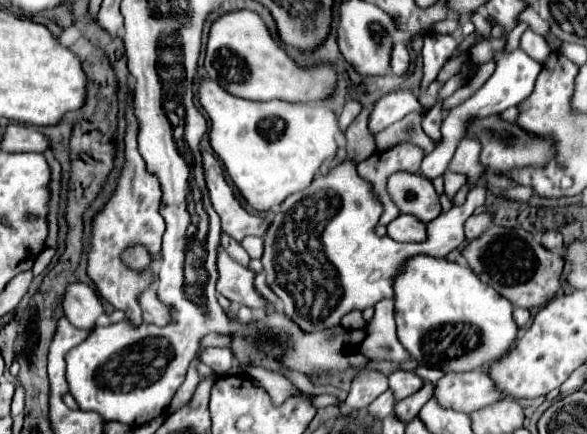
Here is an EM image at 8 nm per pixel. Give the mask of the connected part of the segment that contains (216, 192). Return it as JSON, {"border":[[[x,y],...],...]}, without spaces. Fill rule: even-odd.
{"border":[[[203,151],[203,171],[205,171],[205,183],[209,189],[213,209],[221,217],[223,231],[229,233],[237,241],[241,241],[245,235],[263,237],[269,227],[269,219],[251,215],[239,205],[231,187],[225,183],[223,169],[221,169],[217,157],[207,151]]]}

